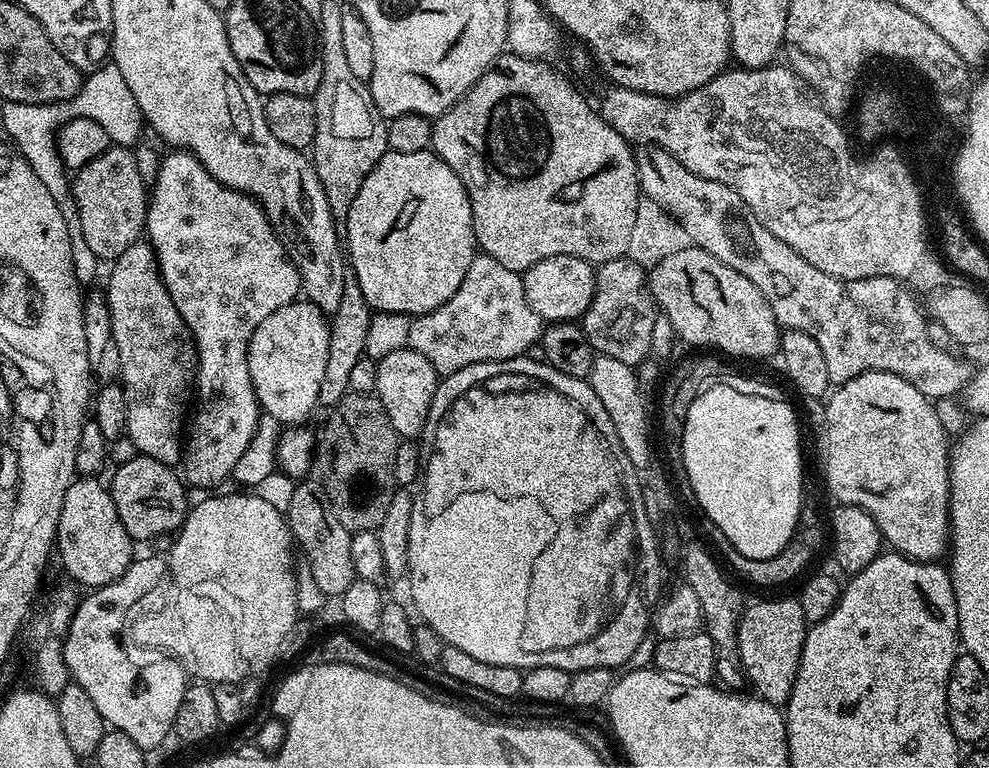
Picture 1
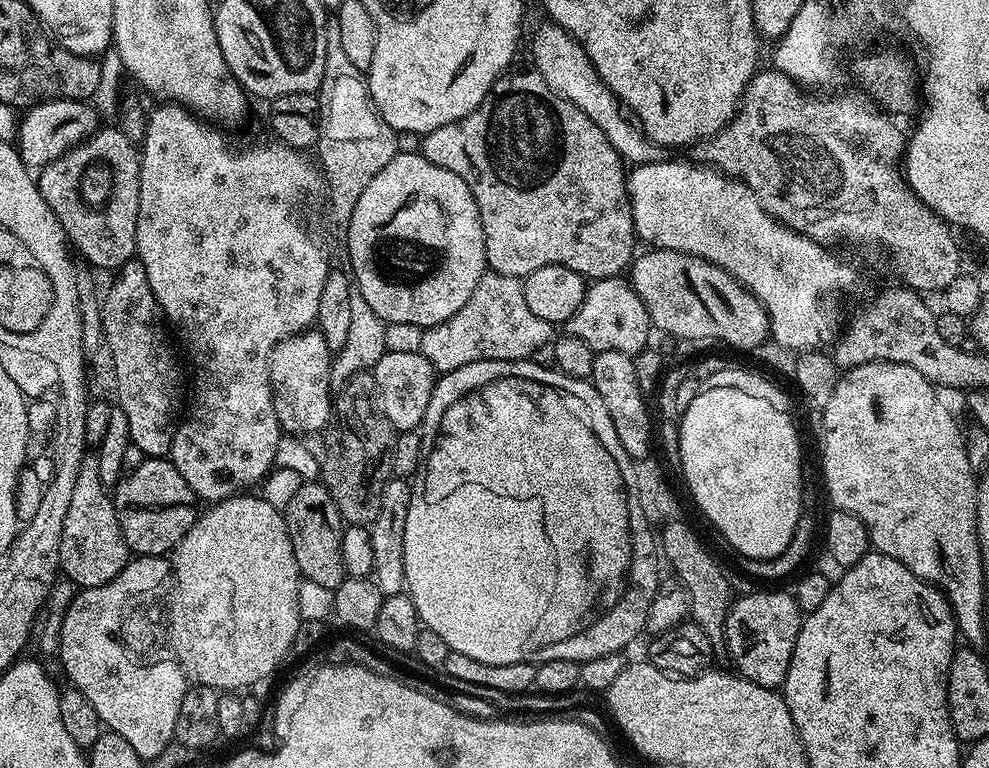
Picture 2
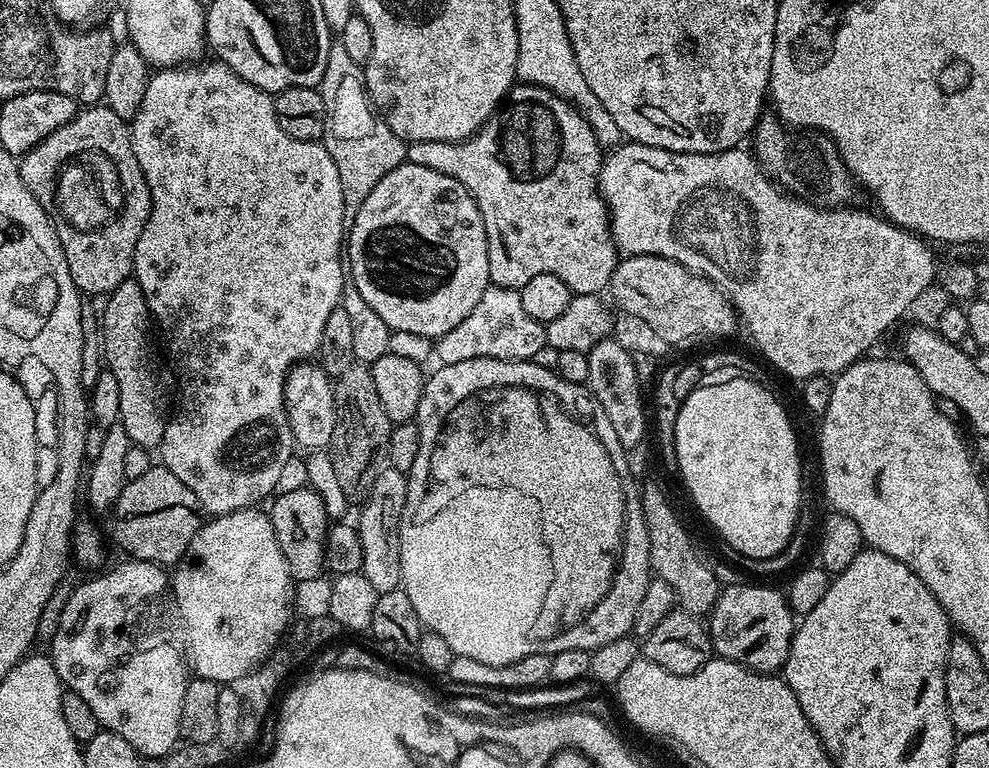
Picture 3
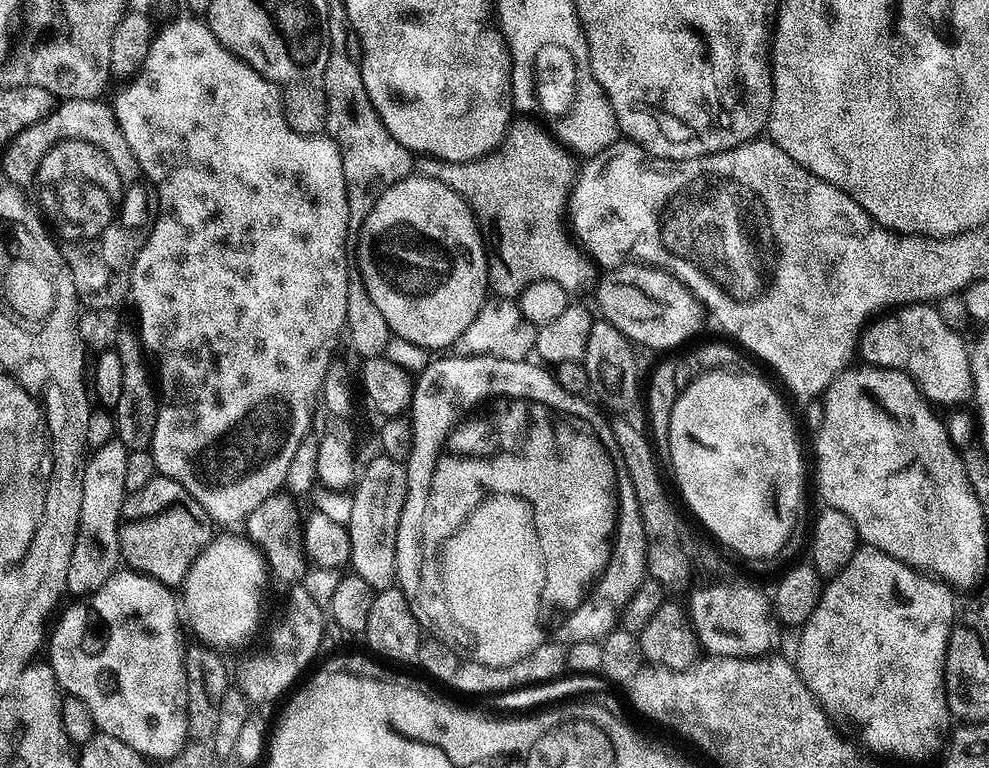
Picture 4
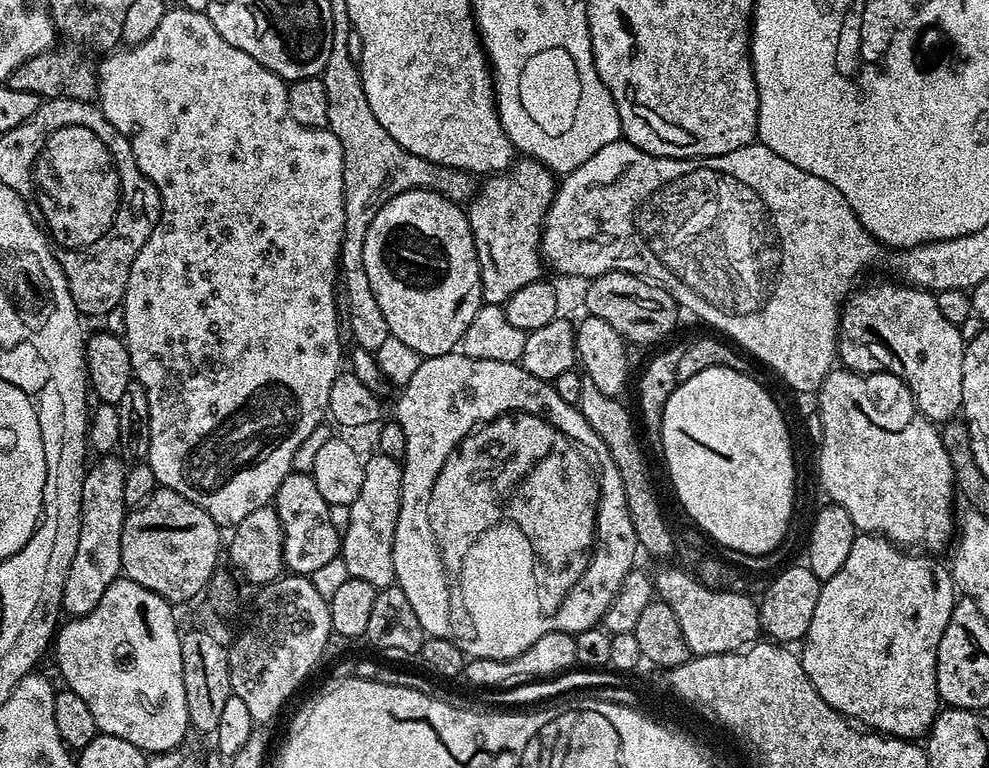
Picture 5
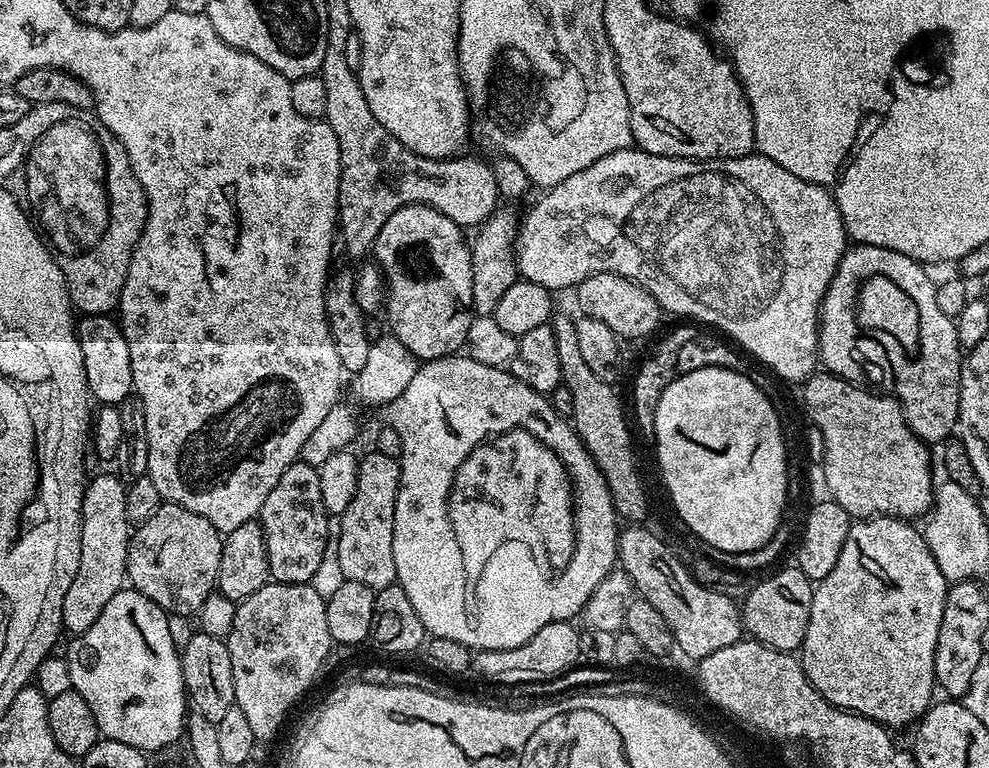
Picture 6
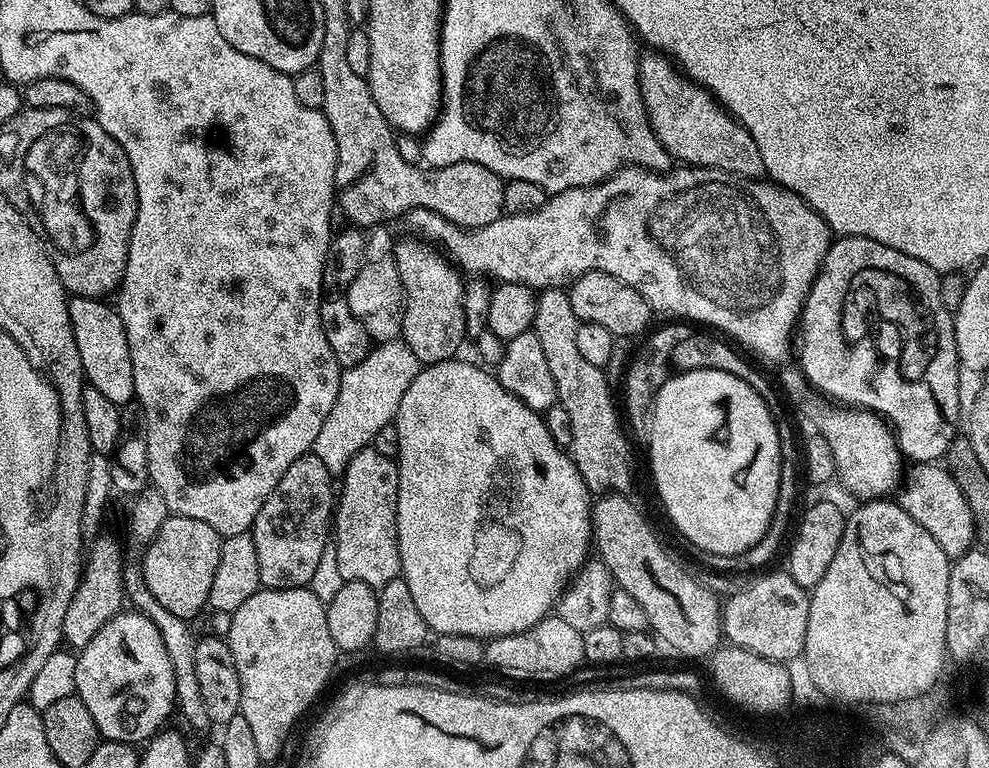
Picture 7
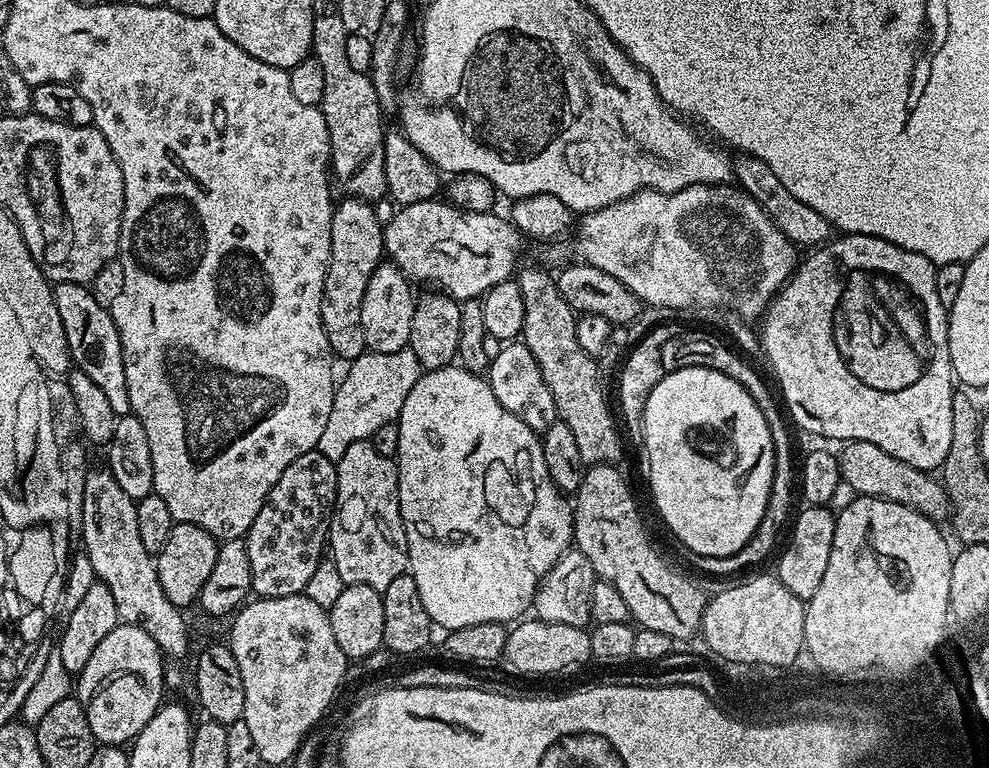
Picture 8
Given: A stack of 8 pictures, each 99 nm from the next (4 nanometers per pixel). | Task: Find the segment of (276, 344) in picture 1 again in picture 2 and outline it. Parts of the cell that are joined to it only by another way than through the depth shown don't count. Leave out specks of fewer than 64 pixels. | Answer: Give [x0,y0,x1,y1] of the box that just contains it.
[268,328,332,438]

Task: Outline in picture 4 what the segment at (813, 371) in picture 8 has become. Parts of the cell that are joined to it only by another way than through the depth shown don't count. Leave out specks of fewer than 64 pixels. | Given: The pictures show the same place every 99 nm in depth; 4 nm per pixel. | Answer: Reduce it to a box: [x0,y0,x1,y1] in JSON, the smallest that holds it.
[858,304,973,406]

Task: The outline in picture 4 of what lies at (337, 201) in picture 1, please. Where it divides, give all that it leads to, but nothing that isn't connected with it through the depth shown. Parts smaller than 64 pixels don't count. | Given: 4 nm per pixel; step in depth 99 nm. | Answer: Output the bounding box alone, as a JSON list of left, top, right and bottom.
[322,36,414,230]

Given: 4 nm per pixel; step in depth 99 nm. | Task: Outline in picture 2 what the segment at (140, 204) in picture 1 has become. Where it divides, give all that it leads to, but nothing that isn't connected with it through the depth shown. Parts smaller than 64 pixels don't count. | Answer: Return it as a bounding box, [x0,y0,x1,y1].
[38,126,140,270]

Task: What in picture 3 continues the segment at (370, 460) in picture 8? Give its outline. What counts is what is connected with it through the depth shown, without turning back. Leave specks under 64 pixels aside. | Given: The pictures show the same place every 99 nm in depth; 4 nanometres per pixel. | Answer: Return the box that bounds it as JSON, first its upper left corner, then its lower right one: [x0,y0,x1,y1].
[358,466,408,592]

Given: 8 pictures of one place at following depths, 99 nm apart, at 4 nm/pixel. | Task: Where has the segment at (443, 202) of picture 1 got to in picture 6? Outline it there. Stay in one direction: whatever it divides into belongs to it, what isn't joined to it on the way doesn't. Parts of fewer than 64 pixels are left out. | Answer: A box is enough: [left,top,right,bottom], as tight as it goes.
[374,204,474,362]

